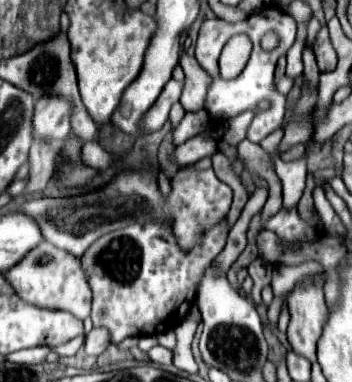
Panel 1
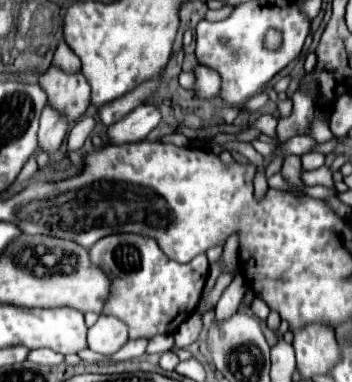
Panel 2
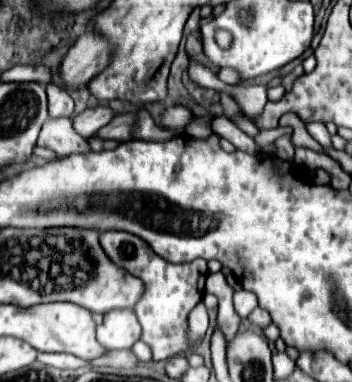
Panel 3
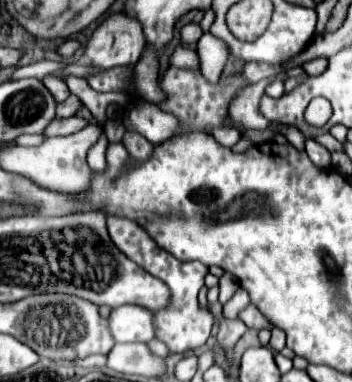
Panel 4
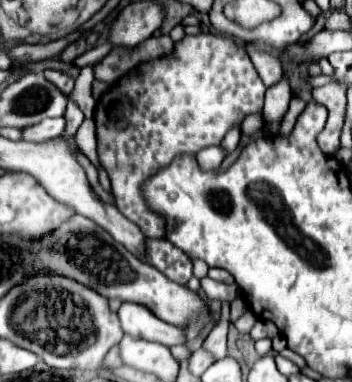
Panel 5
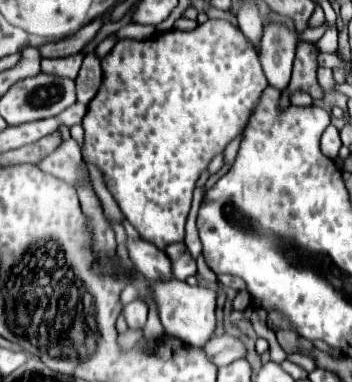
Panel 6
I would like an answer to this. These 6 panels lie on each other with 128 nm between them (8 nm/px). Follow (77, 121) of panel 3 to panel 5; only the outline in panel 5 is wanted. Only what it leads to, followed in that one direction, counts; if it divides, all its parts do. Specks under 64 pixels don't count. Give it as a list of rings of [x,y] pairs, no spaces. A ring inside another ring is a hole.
[[[60,116],[60,118],[52,118],[52,120],[42,120],[40,124],[36,124],[32,128],[24,128],[22,134],[24,134],[24,140],[32,140],[32,142],[50,140],[50,138],[62,136],[64,128],[66,128],[66,120]]]

